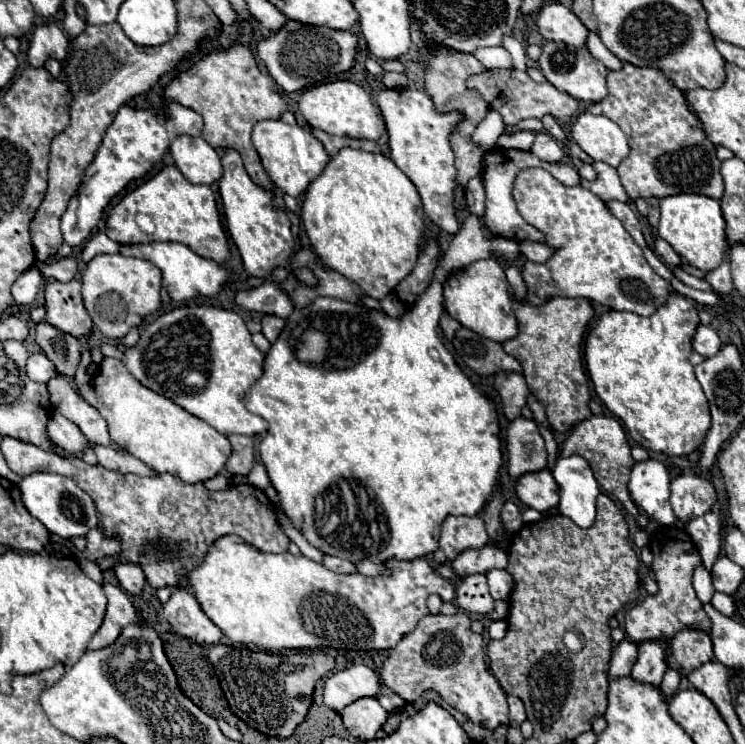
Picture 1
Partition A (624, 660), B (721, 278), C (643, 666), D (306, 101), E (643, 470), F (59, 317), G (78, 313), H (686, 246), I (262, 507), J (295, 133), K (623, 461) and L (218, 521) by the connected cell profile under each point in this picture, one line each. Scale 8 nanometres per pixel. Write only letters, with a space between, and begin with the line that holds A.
A
B
C
D
E
F G
H
I L
J
K

